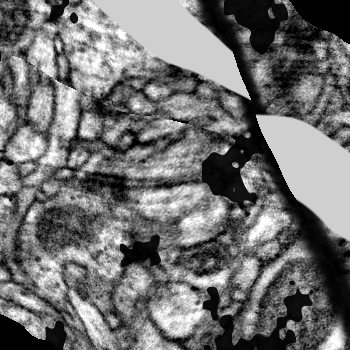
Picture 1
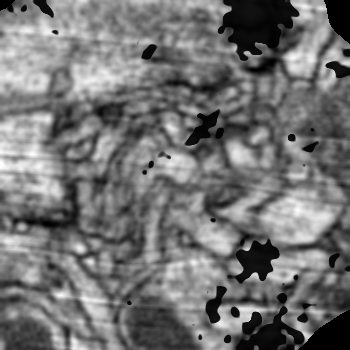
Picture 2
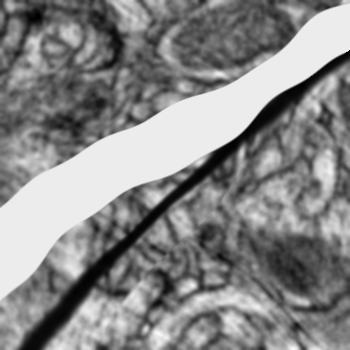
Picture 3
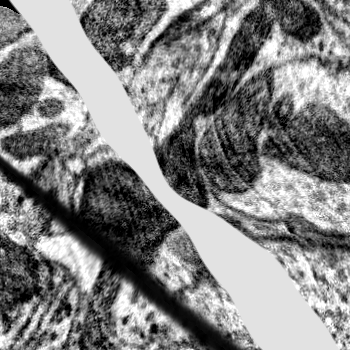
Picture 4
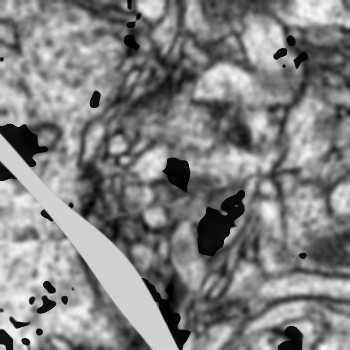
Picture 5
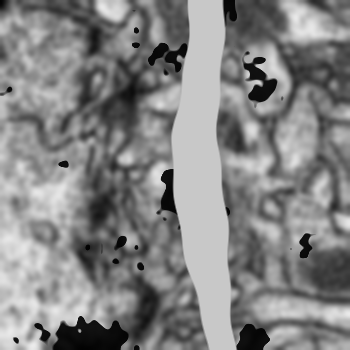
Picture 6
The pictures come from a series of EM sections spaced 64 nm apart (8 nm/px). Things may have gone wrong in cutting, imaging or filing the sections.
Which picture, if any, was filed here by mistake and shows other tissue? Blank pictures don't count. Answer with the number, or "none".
4

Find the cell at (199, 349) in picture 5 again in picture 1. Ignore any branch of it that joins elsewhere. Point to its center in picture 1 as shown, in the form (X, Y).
(25, 145)

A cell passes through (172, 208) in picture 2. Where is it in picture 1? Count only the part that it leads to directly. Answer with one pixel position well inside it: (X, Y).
(133, 286)

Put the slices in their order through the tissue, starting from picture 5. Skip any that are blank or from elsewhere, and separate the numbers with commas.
5, 6, 2, 3, 1

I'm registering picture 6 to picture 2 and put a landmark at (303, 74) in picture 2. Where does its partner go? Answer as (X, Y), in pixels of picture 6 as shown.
(125, 10)

